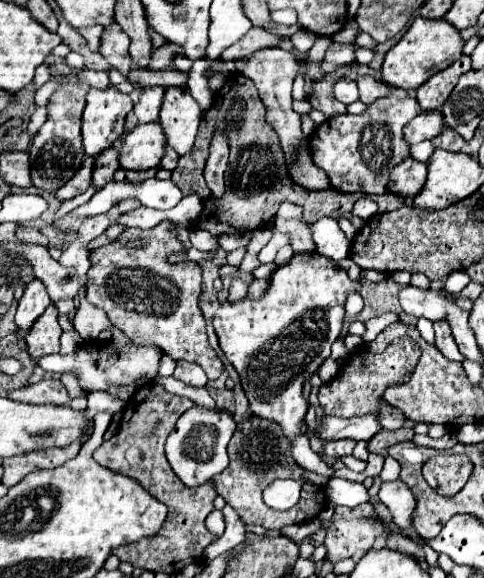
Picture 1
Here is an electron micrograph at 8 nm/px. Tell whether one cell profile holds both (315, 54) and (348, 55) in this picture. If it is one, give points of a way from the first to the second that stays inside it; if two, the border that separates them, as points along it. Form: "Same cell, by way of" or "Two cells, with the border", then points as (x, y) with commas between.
Two cells, with the border (321, 63), (323, 57), (325, 56), (326, 50), (328, 50), (329, 45), (333, 42)

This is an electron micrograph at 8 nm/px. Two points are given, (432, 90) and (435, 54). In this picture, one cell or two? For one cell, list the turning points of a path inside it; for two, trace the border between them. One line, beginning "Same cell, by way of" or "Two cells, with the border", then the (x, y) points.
Two cells, with the border (414, 92), (432, 76), (448, 68), (450, 64), (459, 60), (463, 55)

